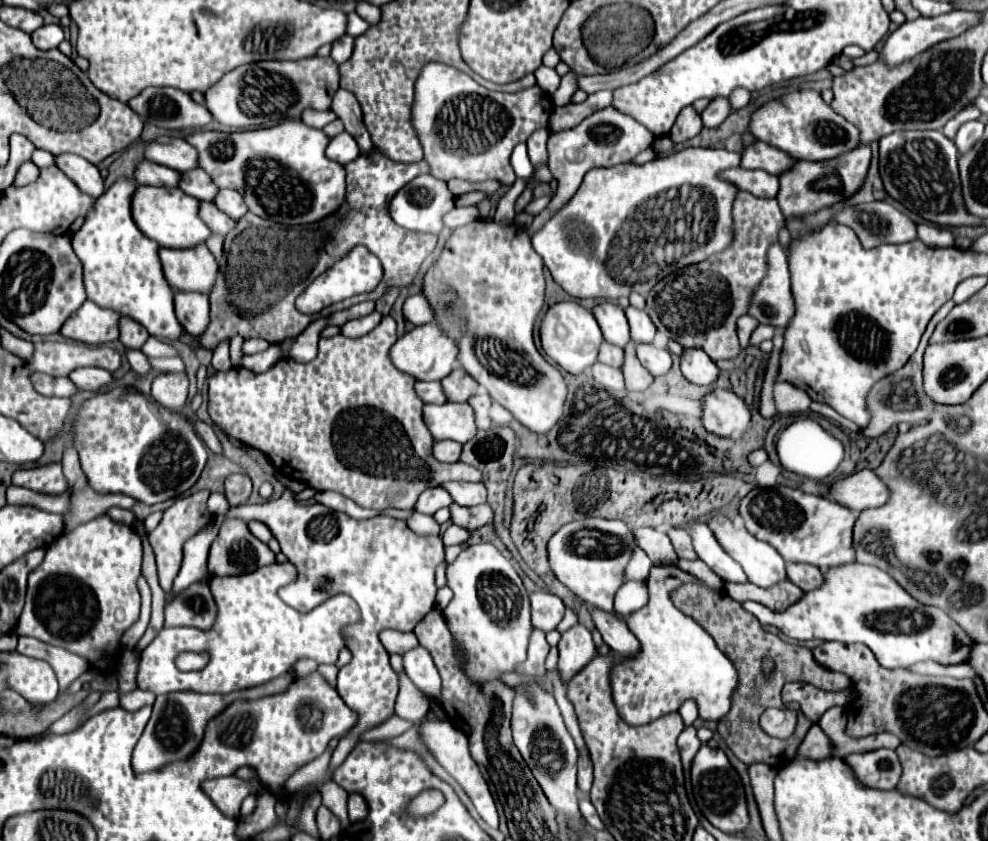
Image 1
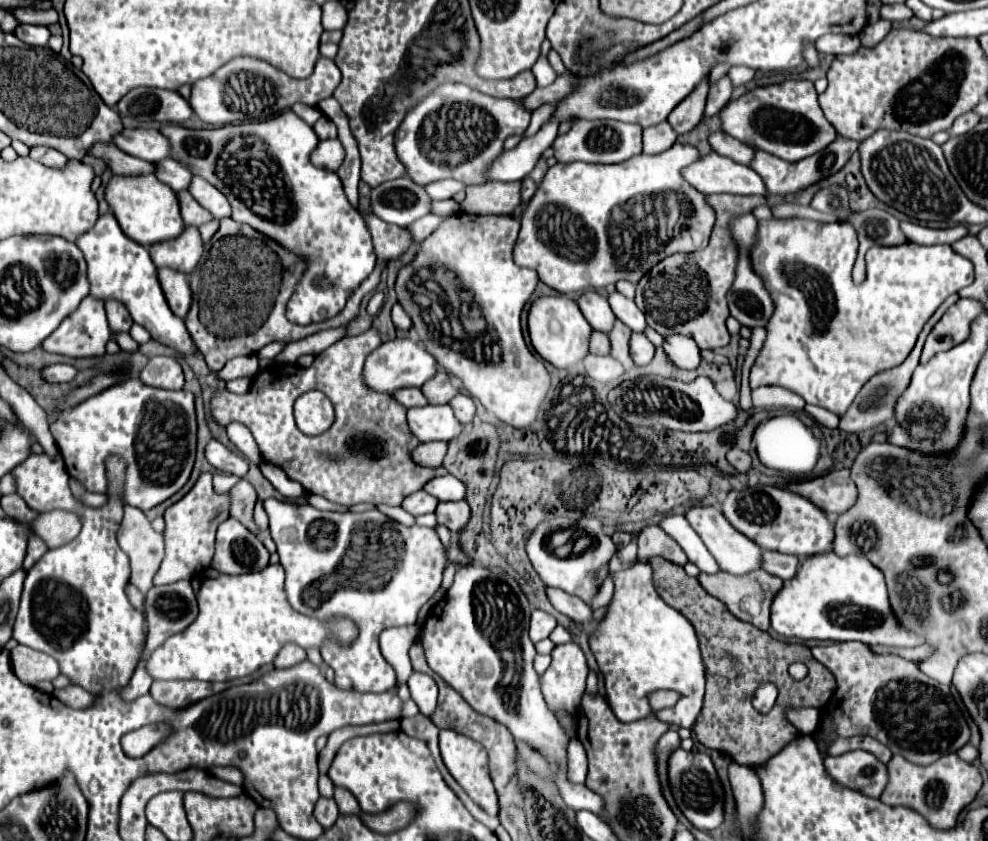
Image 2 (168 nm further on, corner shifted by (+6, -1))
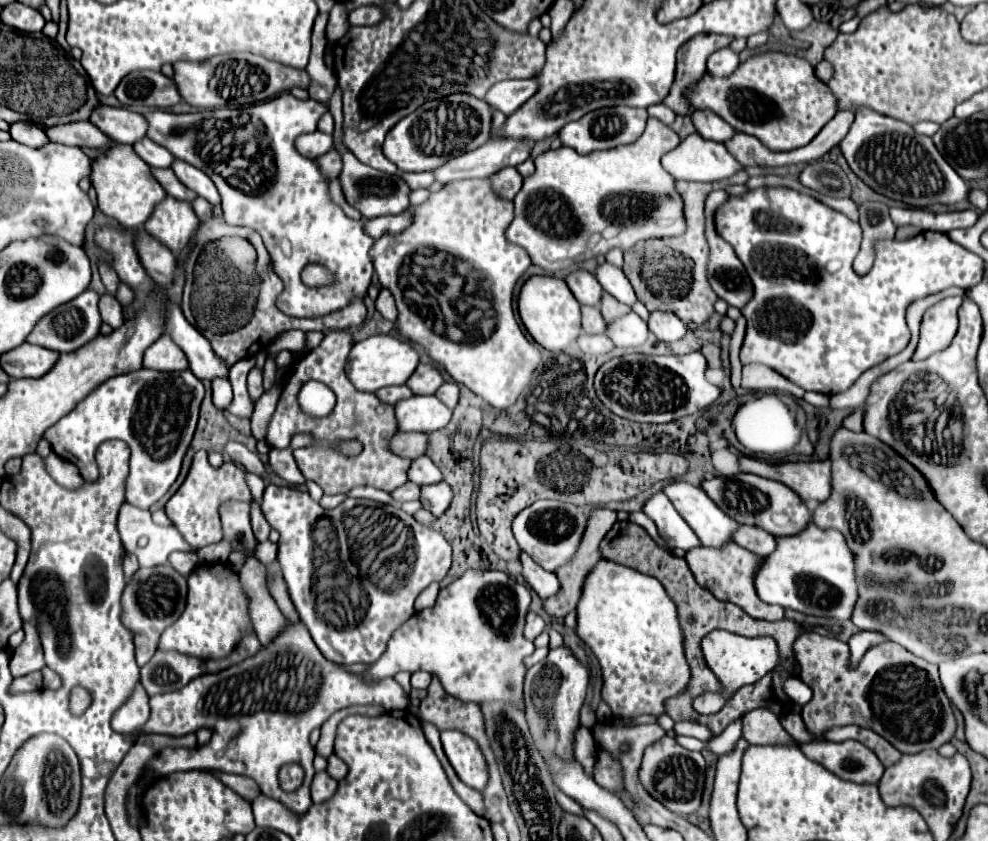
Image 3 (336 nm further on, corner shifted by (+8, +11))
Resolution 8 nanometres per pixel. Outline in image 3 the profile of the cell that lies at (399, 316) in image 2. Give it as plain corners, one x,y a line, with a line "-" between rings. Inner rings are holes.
383,288
383,290
379,292
379,296
377,296
377,300
375,300
375,308
381,312
381,316
383,316
385,320
391,320
391,322
397,320
395,300
393,300
393,296
391,296
389,290

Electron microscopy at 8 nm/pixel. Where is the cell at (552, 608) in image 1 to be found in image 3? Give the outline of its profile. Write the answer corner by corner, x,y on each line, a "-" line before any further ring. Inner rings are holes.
529,612
525,618
525,628
523,628
523,636
527,640
535,640
541,632
545,630
545,622
541,616
537,616
535,612

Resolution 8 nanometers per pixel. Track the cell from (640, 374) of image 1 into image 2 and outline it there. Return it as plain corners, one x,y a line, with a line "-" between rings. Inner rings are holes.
617,320
615,324
615,330
611,330
609,334
609,340
611,340
611,356
615,360
619,360
623,364
625,370
633,368
633,360
631,360
631,354
629,354
629,338
631,338
631,330

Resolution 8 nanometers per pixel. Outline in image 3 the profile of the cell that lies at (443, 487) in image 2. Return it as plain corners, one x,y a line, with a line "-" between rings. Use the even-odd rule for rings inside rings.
419,456
411,462
409,470
407,470
407,476
411,482
423,486
423,484
437,484
443,480
439,468
427,458
427,456

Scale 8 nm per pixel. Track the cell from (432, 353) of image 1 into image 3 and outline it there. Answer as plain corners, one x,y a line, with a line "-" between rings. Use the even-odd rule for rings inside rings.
381,334
381,336
371,336
367,340
361,340
361,342
353,344
353,348
351,348
349,356
347,356
345,372
347,372
347,378
351,380
351,384
355,386
355,390
377,392
383,386
405,384
407,378
417,368
417,364
419,364
419,356
411,348
411,344
401,342
401,340
393,338
393,336

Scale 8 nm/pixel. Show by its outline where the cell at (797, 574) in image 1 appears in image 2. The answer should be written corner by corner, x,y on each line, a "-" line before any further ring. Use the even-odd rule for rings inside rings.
765,550
765,554
763,554
763,570
767,570
773,576
779,576
781,580
787,582
787,580
795,578
795,574
799,570
799,558

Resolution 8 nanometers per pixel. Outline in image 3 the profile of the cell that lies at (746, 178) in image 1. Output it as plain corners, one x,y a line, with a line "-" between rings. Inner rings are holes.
697,132
689,134
677,148
667,152
661,158
661,164
675,180
693,182
723,180
743,168
729,156
721,142
705,140

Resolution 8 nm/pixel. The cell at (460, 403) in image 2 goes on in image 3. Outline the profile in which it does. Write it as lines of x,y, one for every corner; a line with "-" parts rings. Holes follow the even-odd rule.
445,382
441,384
441,388
435,392
435,396
447,406
447,408
455,408
457,400
459,400
459,386
455,382

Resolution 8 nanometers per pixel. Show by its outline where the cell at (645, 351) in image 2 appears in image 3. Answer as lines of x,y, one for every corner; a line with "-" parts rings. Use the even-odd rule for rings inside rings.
629,312
607,324
607,336
615,346
641,346
649,336
649,328
635,312

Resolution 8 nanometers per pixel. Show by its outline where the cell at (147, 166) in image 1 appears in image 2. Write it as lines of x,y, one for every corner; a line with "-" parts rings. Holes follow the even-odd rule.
103,144
103,148
95,148
93,156
99,156
103,160
107,158
109,168
117,176
145,176
145,174
155,172
155,166
151,162
129,156
129,154
121,152
115,144

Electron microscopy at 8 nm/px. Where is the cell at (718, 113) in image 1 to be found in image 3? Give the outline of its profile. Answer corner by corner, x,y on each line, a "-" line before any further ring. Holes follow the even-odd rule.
721,48
707,58
707,70
713,76
729,76
739,66
739,56
731,48

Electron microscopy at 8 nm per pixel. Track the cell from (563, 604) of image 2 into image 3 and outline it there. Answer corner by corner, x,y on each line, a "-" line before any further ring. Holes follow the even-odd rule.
525,552
519,554
519,562
523,566
523,578
525,578
525,582
539,594
539,598
549,598
549,596
557,594
559,582
557,582
557,576
553,572
543,570

